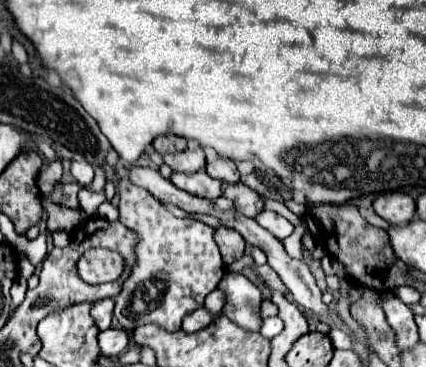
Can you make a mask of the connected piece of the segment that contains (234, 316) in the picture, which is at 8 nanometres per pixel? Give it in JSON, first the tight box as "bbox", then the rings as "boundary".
{"bbox":[219,272,261,330],"boundary":[[[227,272],[223,276],[219,288],[227,294],[227,302],[223,308],[225,316],[237,322],[241,328],[259,330],[261,316],[257,312],[261,304],[261,290],[241,274],[233,272]]]}

